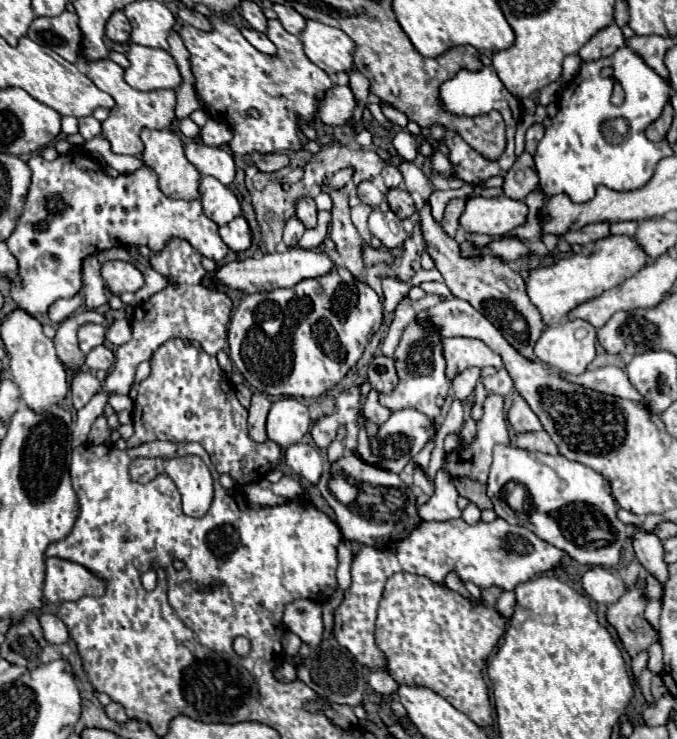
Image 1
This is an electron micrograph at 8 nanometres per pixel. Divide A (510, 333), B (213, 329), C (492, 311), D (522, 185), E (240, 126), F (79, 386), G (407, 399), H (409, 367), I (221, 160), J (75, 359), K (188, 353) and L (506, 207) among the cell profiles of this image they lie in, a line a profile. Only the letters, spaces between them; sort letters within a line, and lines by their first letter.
A C
B
D
E
F
G H
I
J
K
L

